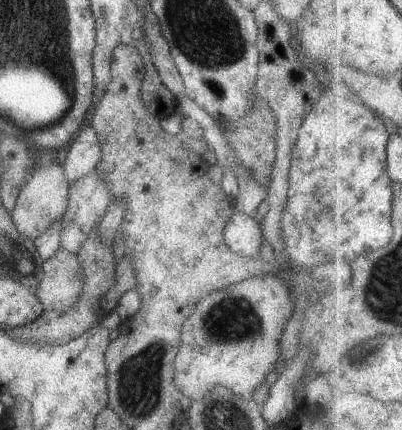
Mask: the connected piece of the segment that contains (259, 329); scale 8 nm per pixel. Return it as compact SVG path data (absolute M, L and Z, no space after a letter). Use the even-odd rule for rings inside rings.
M260 274L244 278L236 284L225 286L212 294L206 294L194 305L192 314L182 322L180 346L173 360L173 382L188 400L200 400L214 386L223 386L236 396L248 400L252 392L264 383L266 374L280 355L280 335L294 307L288 296L288 287L278 274Z

